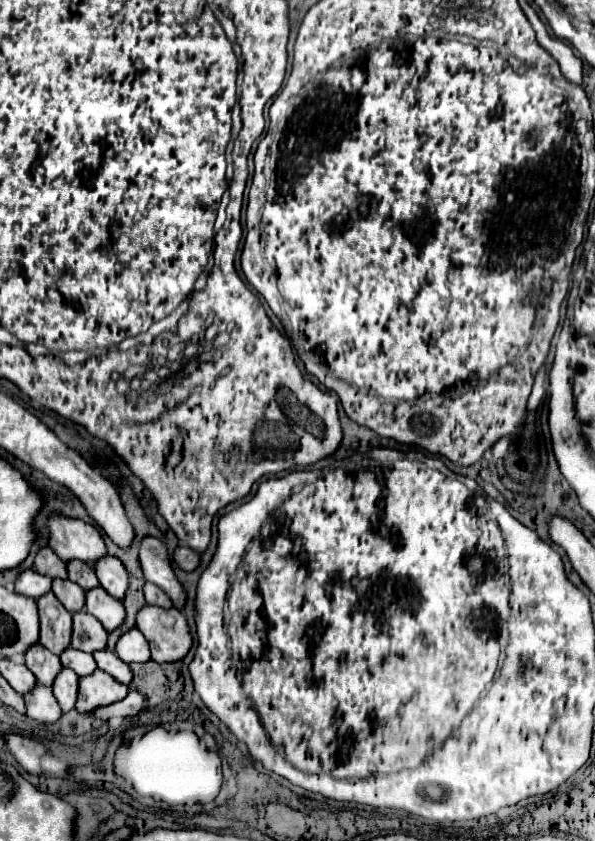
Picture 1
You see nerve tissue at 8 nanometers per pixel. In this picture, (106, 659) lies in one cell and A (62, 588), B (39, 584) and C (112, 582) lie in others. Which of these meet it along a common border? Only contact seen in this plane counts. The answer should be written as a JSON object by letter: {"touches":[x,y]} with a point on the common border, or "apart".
{"A":"apart","B":"apart","C":"apart"}

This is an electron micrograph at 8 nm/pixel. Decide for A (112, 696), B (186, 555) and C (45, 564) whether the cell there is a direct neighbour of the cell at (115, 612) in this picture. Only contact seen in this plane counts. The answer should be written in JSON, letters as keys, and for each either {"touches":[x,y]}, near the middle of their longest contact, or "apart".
{"A":"apart","B":"apart","C":"apart"}

